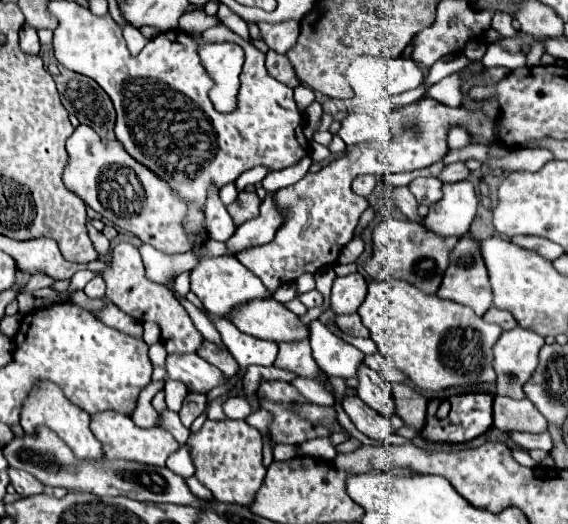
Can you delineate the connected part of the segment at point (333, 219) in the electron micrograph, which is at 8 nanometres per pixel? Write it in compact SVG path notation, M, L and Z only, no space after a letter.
M422 98L410 106L404 106L390 114L392 136L388 140L378 142L376 148L374 144L368 144L368 148L346 148L342 158L330 162L320 172L308 172L294 186L278 190L276 202L288 212L286 224L276 232L272 242L246 248L238 252L236 258L262 280L270 294L286 282L296 282L296 278L306 272L316 274L324 266L334 266L342 248L352 240L360 214L368 208L366 198L352 192L352 180L360 174L388 176L394 172L412 172L432 166L448 152L446 136L452 126L462 126L470 134L480 134L488 138L490 144L496 140L496 120L488 120L484 112L450 108L432 98Z

